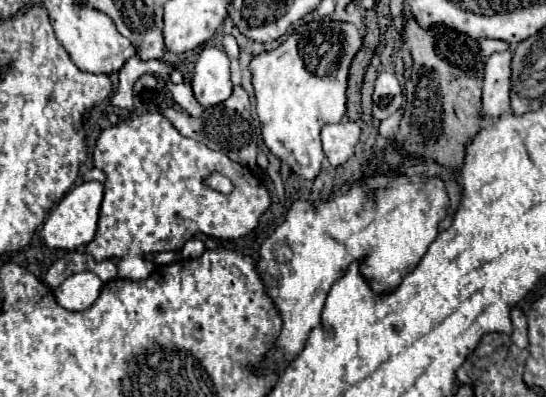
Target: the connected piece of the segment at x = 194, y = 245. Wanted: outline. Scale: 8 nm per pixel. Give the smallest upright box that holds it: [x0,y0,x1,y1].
[180,239,204,259]

